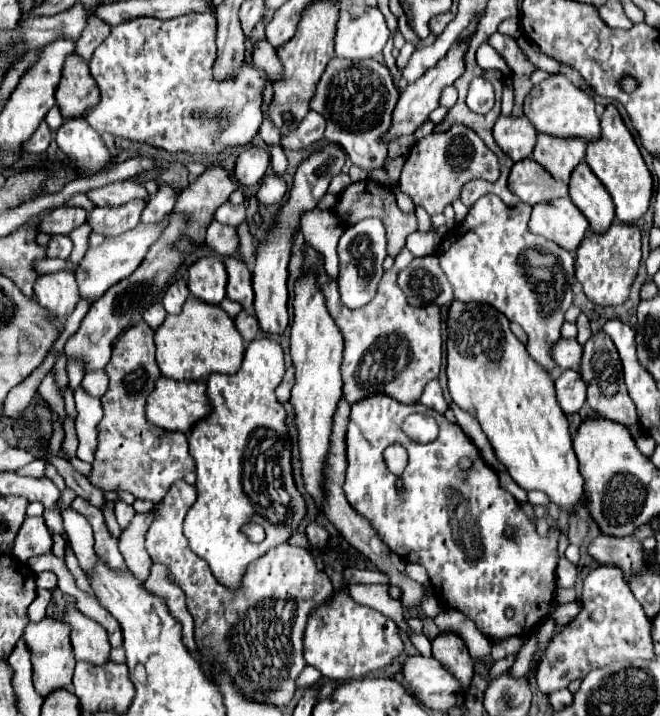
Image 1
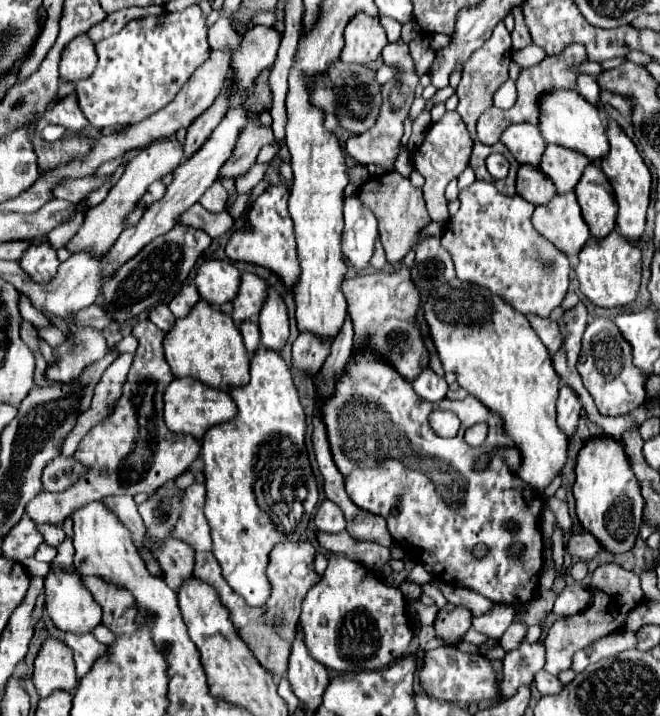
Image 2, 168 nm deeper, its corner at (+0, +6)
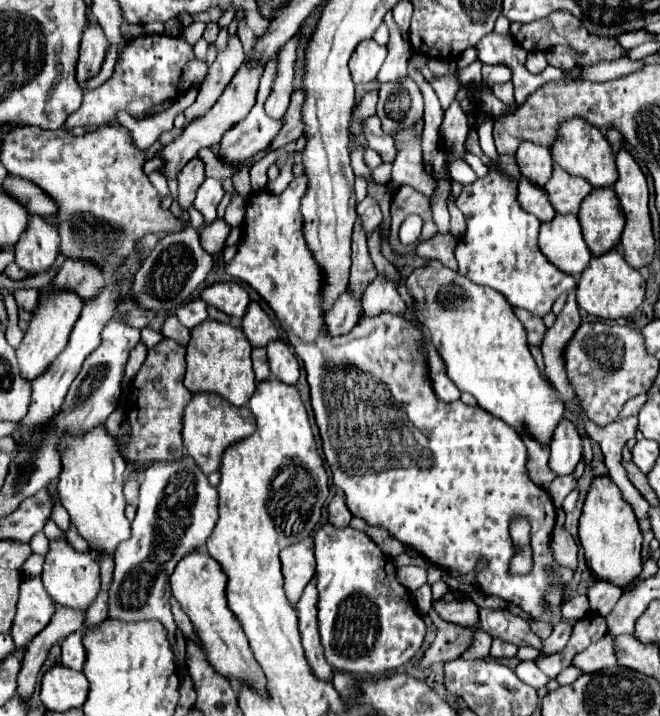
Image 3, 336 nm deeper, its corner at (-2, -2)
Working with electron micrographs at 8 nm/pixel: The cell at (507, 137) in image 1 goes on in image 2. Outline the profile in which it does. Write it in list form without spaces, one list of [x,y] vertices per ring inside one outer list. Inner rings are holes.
[[[510,125],[506,133],[502,133],[500,141],[508,147],[508,151],[520,163],[538,167],[546,149],[546,141],[540,135],[536,125]]]

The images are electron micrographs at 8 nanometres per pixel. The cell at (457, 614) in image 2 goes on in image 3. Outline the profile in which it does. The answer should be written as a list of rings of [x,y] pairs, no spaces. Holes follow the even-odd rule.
[[[446,593],[440,601],[436,601],[434,611],[440,615],[440,619],[460,627],[478,625],[478,607],[470,599],[456,593]]]

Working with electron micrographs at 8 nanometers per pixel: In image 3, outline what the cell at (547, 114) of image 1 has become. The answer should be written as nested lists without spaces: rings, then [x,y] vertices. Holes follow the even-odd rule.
[[[572,117],[572,119],[564,121],[564,125],[560,125],[558,137],[550,149],[552,149],[554,161],[562,169],[566,169],[572,175],[584,177],[592,187],[610,187],[618,179],[618,171],[616,171],[614,153],[612,153],[610,143],[606,141],[606,137],[600,129],[596,129],[594,125],[588,125],[582,117],[580,119]]]

